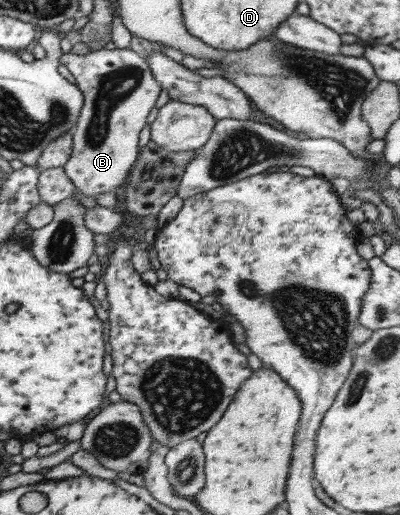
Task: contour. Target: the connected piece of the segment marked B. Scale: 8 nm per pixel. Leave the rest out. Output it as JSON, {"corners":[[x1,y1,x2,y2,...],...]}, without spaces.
{"corners":[[131,47,103,48,85,55,61,51,59,61,74,75,76,84,84,95,84,104,73,129,71,156,63,167,64,172,73,182,76,189,74,195,96,198,100,193,115,192,117,187,123,185,139,156,139,132,147,125,146,119,161,93,161,84,152,75,148,61,131,50]]}

